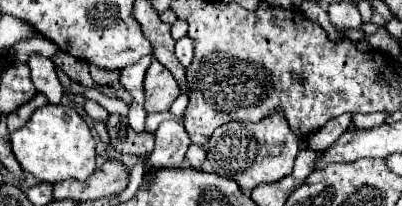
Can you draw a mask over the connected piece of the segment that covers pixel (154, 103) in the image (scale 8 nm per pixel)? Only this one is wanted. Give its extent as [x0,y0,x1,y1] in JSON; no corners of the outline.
[145,60,181,112]

